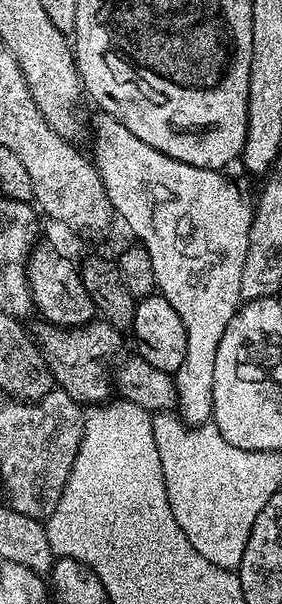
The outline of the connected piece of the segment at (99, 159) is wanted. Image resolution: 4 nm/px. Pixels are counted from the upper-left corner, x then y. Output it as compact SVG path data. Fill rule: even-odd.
M105 113L95 114L95 119L93 123L92 119L92 135L94 131L94 155L92 154L92 162L95 167L98 168L100 177L102 178L102 184L104 189L108 193L110 198L110 205L114 208L117 218L120 220L123 219L124 222L130 226L130 231L135 235L137 242L145 248L146 252L150 257L152 257L152 267L154 269L154 276L156 277L156 291L157 294L162 295L167 299L169 305L172 305L176 309L176 313L180 315L180 320L184 323L184 329L187 330L187 356L184 357L183 365L179 368L178 371L175 371L173 374L174 384L176 385L176 393L178 394L178 405L176 408L177 414L180 416L182 422L186 425L199 425L199 424L209 424L211 422L212 416L214 414L214 402L212 401L212 383L216 381L216 349L220 345L220 337L224 337L224 329L228 329L228 321L232 321L232 317L237 313L240 304L243 302L242 290L240 289L240 277L244 277L244 261L248 257L248 245L250 244L250 230L252 229L252 223L254 221L254 210L251 200L250 203L246 200L246 195L233 183L232 180L226 176L226 173L222 171L213 171L212 169L200 169L196 165L184 165L184 161L176 161L172 157L168 157L164 153L160 153L160 149L152 149L152 145L144 145L144 141L140 141L140 137L136 137L136 133L132 133L132 129L124 129L124 125L120 125L120 121L116 121L110 115Z

